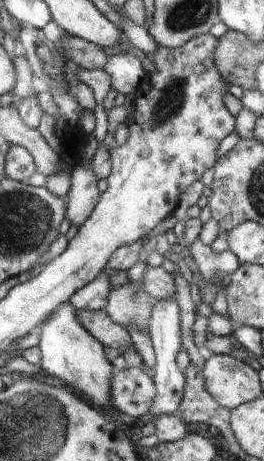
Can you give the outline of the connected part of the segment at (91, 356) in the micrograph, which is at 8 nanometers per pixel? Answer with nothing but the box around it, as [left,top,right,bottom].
[37,304,114,410]

